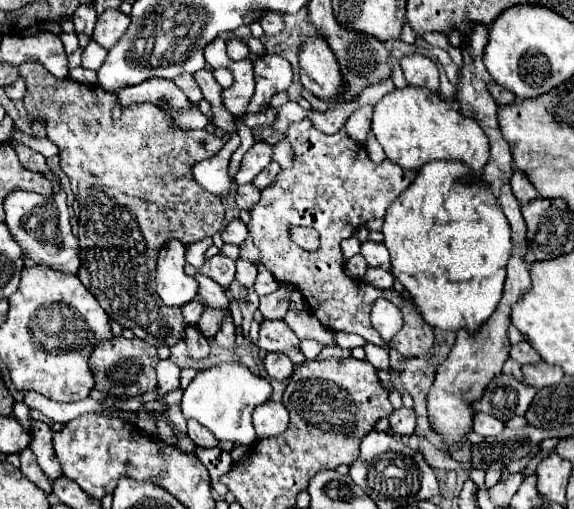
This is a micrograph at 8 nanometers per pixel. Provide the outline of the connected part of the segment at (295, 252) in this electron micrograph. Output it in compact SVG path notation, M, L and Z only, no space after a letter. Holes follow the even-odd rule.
M302 119L288 127L288 141L294 149L292 169L280 171L278 179L262 191L258 207L250 213L252 221L248 227L248 239L240 247L240 257L252 263L264 263L276 281L292 283L308 301L310 311L318 321L332 331L348 331L364 337L368 343L384 345L382 337L370 323L370 309L376 299L384 297L392 301L404 317L404 327L400 329L390 347L404 357L426 355L434 343L432 325L424 323L416 307L402 299L394 289L380 291L366 285L364 281L352 279L344 271L344 261L340 253L340 241L350 237L358 225L370 219L384 217L392 201L410 185L410 175L392 161L382 161L374 165L368 159L366 149L352 141L342 129L336 135L324 135L316 131L310 119ZM302 225L314 227L320 233L320 247L314 253L306 253L288 239L288 227Z

